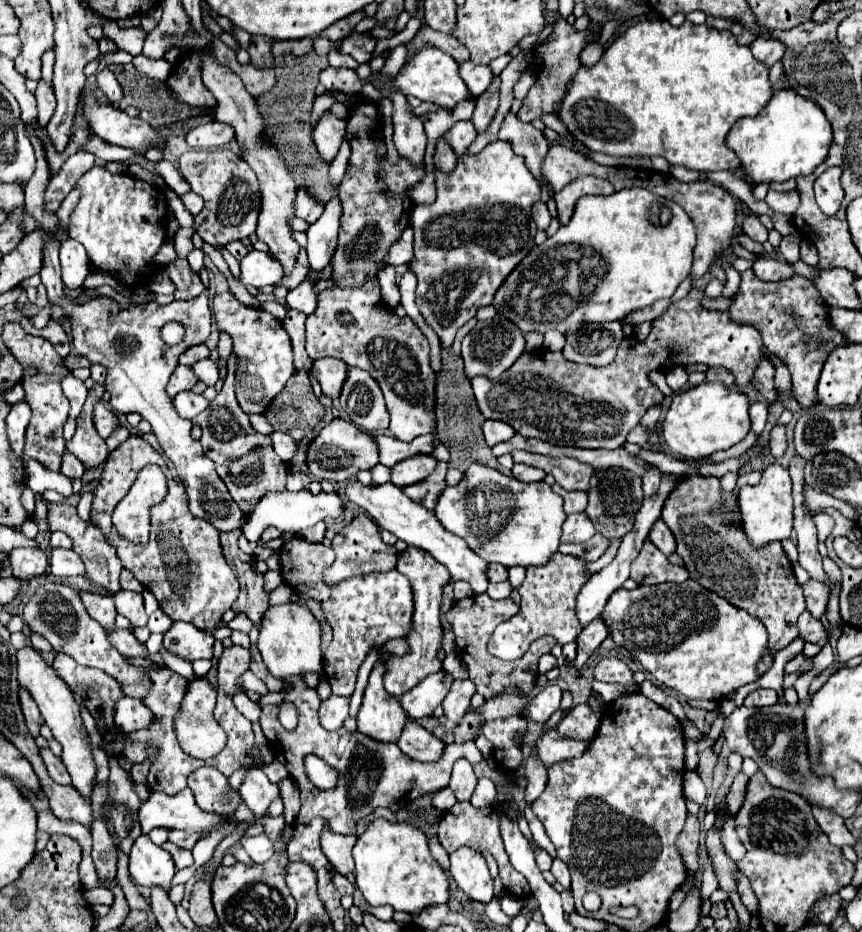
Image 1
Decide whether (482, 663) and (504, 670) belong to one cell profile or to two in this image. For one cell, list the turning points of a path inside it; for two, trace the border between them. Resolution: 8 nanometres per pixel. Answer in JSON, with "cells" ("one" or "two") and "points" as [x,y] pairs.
{"cells":"one","points":[[493,667]]}

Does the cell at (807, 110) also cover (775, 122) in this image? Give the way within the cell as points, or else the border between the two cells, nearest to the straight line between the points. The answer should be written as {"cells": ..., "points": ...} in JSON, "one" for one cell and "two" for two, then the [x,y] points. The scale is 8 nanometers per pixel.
{"cells":"one","points":[[791,118]]}

